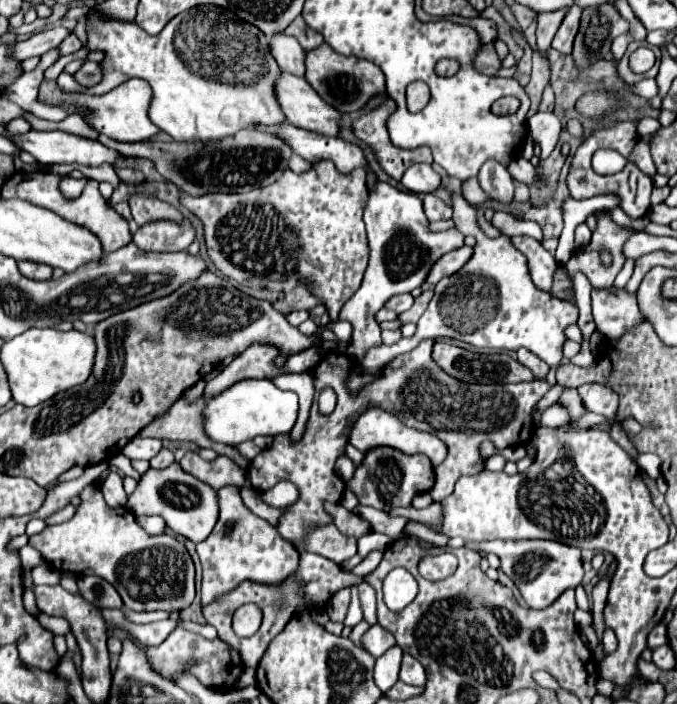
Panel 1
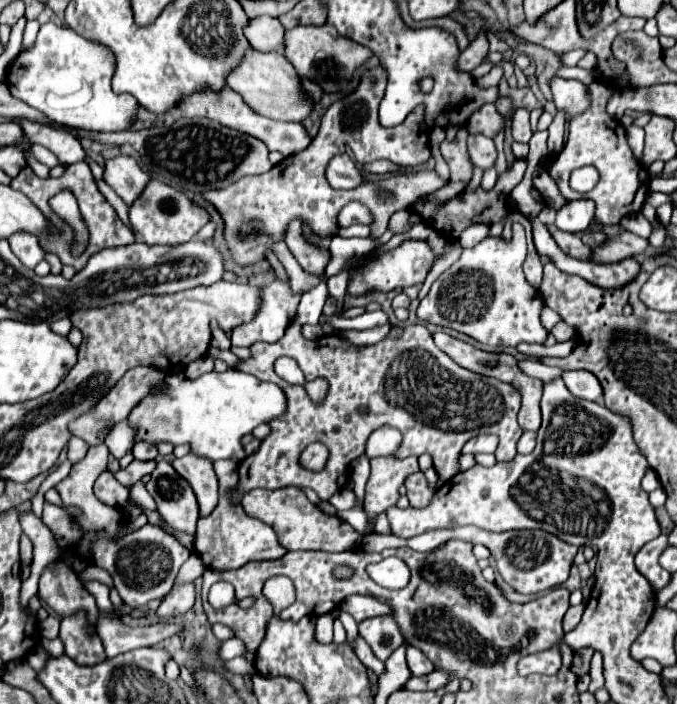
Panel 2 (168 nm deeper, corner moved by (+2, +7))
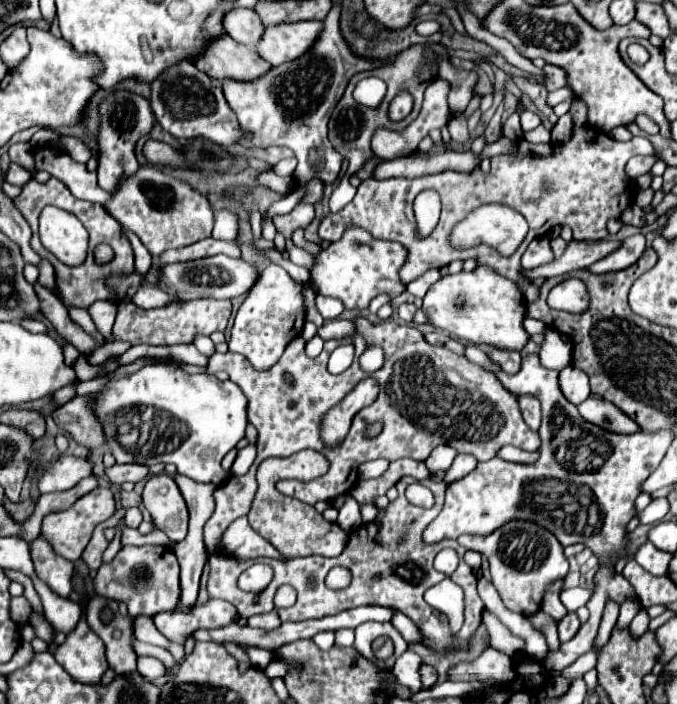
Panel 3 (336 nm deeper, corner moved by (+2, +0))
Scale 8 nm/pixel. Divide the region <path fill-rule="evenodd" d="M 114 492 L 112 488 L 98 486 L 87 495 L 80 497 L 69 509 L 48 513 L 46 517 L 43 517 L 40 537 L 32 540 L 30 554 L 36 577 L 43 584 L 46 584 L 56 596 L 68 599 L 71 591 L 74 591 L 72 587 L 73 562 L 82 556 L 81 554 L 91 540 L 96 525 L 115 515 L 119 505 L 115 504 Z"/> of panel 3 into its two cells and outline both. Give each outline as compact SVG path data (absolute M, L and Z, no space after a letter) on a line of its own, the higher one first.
M98 486L90 493L87 493L87 495L80 497L69 509L56 513L48 513L42 520L40 529L41 538L46 539L51 544L54 553L62 555L68 561L77 561L91 540L91 535L93 535L96 525L113 517L116 509L119 508L118 503L115 504L114 492L112 488L108 489Z
M41 536L32 541L30 554L36 577L56 596L68 599L71 591L74 591L72 587L73 562L54 553L51 544Z

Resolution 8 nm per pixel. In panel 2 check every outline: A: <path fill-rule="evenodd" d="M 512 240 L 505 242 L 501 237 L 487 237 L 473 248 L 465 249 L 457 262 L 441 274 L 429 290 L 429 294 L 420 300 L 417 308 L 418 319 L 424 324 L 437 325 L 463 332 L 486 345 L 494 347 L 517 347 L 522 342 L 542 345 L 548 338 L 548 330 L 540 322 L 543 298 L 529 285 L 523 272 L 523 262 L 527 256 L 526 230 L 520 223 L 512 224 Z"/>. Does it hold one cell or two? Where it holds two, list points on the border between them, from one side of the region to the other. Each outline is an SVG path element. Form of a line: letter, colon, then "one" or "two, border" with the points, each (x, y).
A: one

